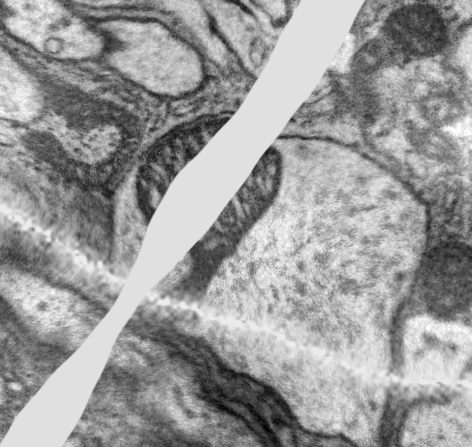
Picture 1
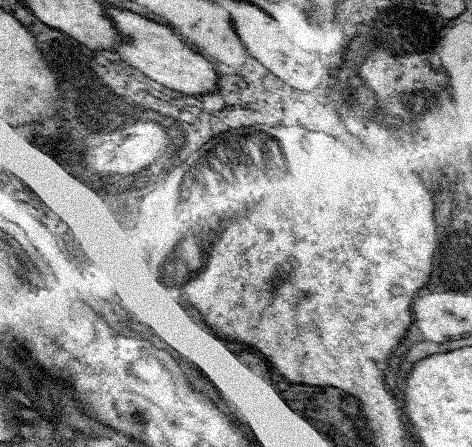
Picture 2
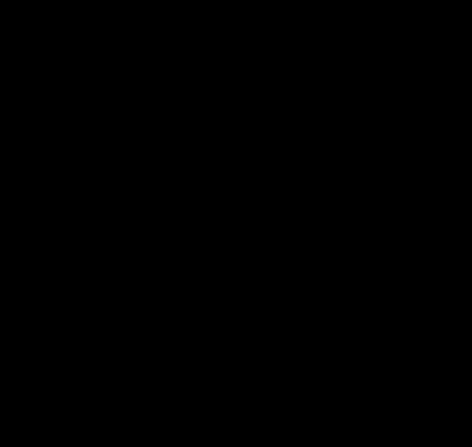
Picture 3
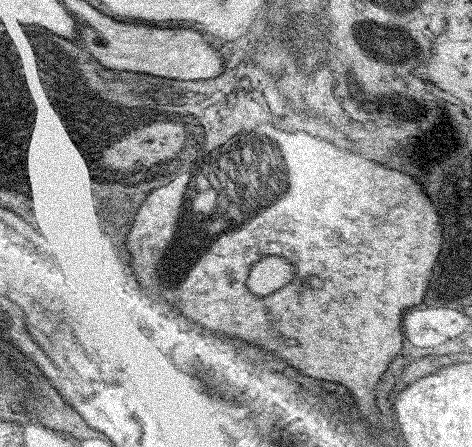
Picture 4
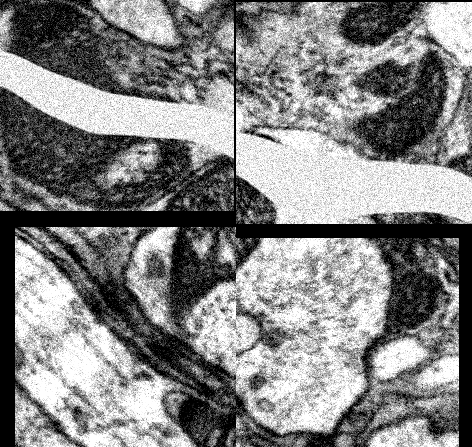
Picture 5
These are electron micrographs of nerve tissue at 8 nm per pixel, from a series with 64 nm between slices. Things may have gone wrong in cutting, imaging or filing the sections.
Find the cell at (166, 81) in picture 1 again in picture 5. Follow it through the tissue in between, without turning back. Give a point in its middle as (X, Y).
(140, 13)

